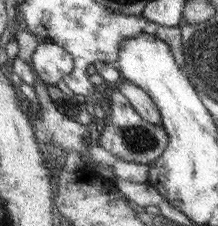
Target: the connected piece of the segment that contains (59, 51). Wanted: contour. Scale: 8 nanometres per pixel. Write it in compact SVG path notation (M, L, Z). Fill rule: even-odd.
M49 40L36 47L31 58L31 66L46 84L56 87L63 76L73 69L73 56L61 45Z

